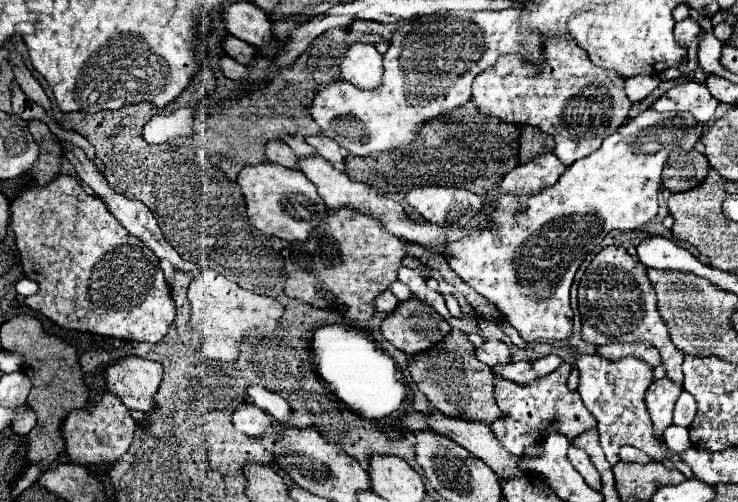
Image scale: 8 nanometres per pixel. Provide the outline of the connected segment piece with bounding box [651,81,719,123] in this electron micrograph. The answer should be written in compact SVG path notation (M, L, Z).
M697 81L677 85L669 89L663 97L655 101L651 109L655 111L689 111L695 121L709 123L717 109L719 101L711 97L709 89L699 85Z

